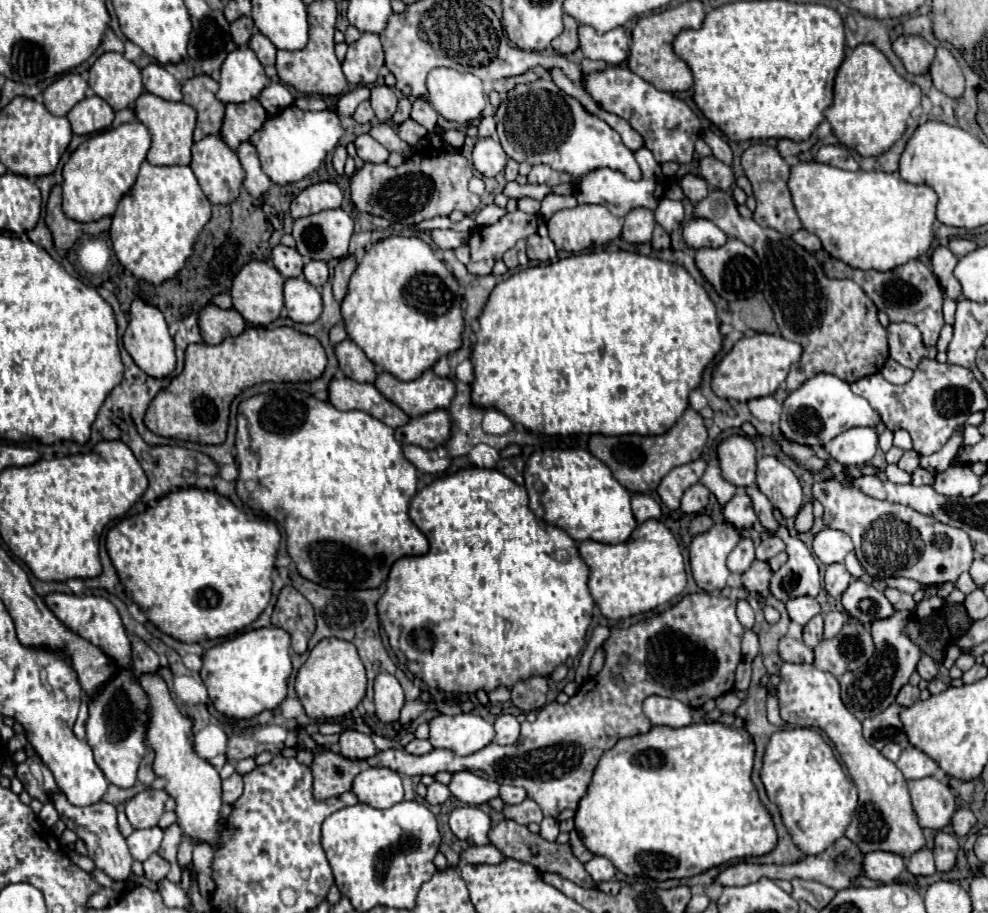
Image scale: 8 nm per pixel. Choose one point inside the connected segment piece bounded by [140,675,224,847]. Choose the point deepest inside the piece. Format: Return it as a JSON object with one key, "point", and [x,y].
{"point":[194,783]}

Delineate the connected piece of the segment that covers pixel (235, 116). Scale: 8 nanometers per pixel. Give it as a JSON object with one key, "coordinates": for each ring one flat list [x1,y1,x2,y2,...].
{"coordinates":[[252,99,248,103,228,103,220,137,224,143,228,143,228,147,236,149,242,141,248,141,250,135,262,127,266,117,268,113,258,99]]}

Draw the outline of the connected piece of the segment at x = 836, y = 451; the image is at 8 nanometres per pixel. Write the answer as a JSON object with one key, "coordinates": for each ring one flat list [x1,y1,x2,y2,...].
{"coordinates":[[854,427,828,441,824,449,834,461,846,467,862,467,874,457,878,449,878,435,872,427]]}

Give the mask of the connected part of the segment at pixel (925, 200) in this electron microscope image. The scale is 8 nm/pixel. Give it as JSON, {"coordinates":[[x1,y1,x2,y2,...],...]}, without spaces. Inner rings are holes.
{"coordinates":[[798,163,790,169,788,189,792,193,792,203,802,221,802,227,816,233,822,241,826,253,842,259,856,269,876,269,890,271,912,259,924,255,934,239,936,223,936,193,928,185,912,185,902,181,894,173,884,171,844,171,826,163]]}

